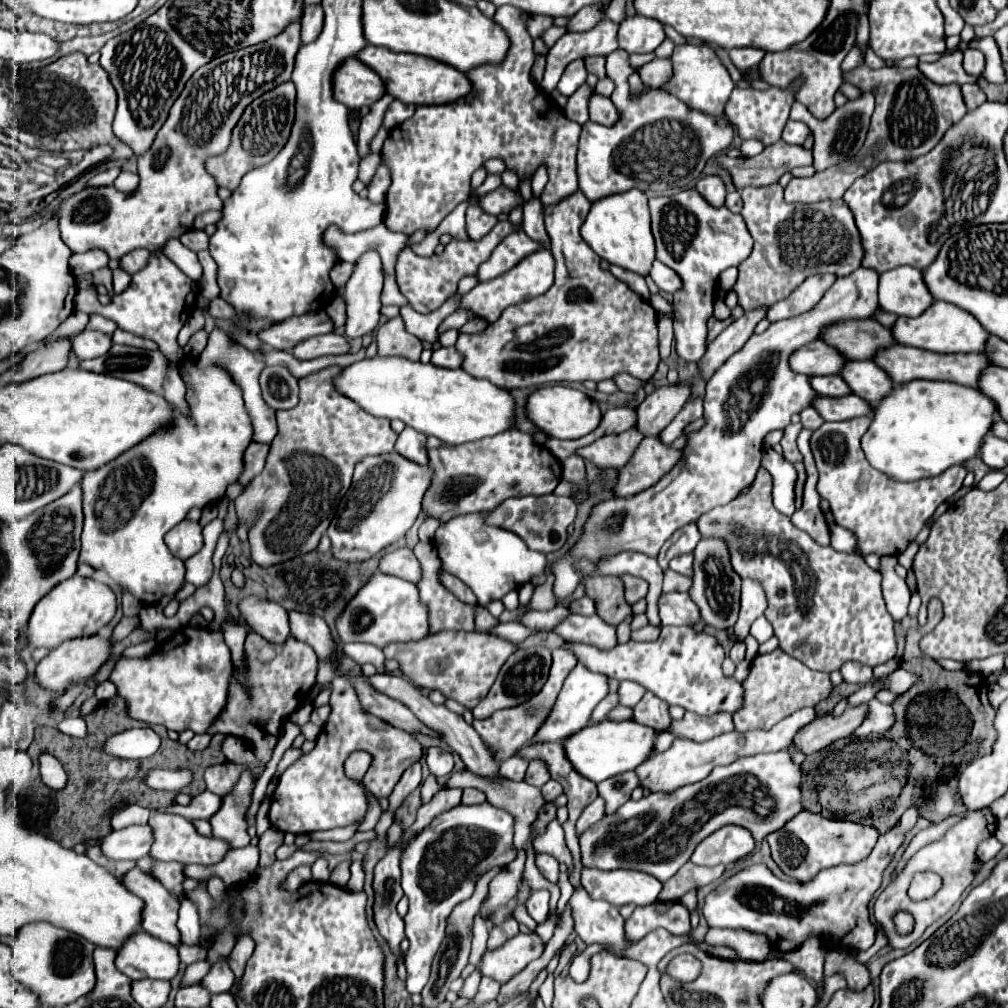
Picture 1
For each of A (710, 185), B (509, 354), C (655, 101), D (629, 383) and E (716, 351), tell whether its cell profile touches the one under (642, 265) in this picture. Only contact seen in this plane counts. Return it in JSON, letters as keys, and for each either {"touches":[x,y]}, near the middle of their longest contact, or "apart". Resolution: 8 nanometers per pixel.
{"A":"apart","B":{"touches":[583,238]},"C":{"touches":[621,193]},"D":"apart","E":"apart"}

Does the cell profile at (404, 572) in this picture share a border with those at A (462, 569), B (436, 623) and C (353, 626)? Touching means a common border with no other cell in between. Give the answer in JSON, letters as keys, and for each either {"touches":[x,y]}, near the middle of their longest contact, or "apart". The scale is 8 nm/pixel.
{"A":"apart","B":{"touches":[419,564]},"C":{"touches":[397,576]}}

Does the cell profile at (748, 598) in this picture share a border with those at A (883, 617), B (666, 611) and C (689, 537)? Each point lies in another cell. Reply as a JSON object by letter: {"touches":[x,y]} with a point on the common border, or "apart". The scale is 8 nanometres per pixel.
{"A":{"touches":[762,589]},"B":"apart","C":"apart"}

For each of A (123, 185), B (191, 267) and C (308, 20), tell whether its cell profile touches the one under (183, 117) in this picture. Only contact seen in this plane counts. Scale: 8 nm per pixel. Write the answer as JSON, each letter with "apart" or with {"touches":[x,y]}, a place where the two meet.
{"A":{"touches":[130,192]},"B":{"touches":[168,240]},"C":{"touches":[300,33]}}

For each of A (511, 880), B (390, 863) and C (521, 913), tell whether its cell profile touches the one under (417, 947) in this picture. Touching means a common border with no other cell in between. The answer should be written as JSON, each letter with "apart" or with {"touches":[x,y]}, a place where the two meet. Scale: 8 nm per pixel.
{"A":{"touches":[512,860]},"B":{"touches":[399,867]},"C":"apart"}

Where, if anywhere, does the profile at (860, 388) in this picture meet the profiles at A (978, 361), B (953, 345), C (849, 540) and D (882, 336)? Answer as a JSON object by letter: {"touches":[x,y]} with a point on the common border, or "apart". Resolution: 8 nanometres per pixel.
{"A":{"touches":[885,370]},"B":"apart","C":"apart","D":{"touches":[861,360]}}

